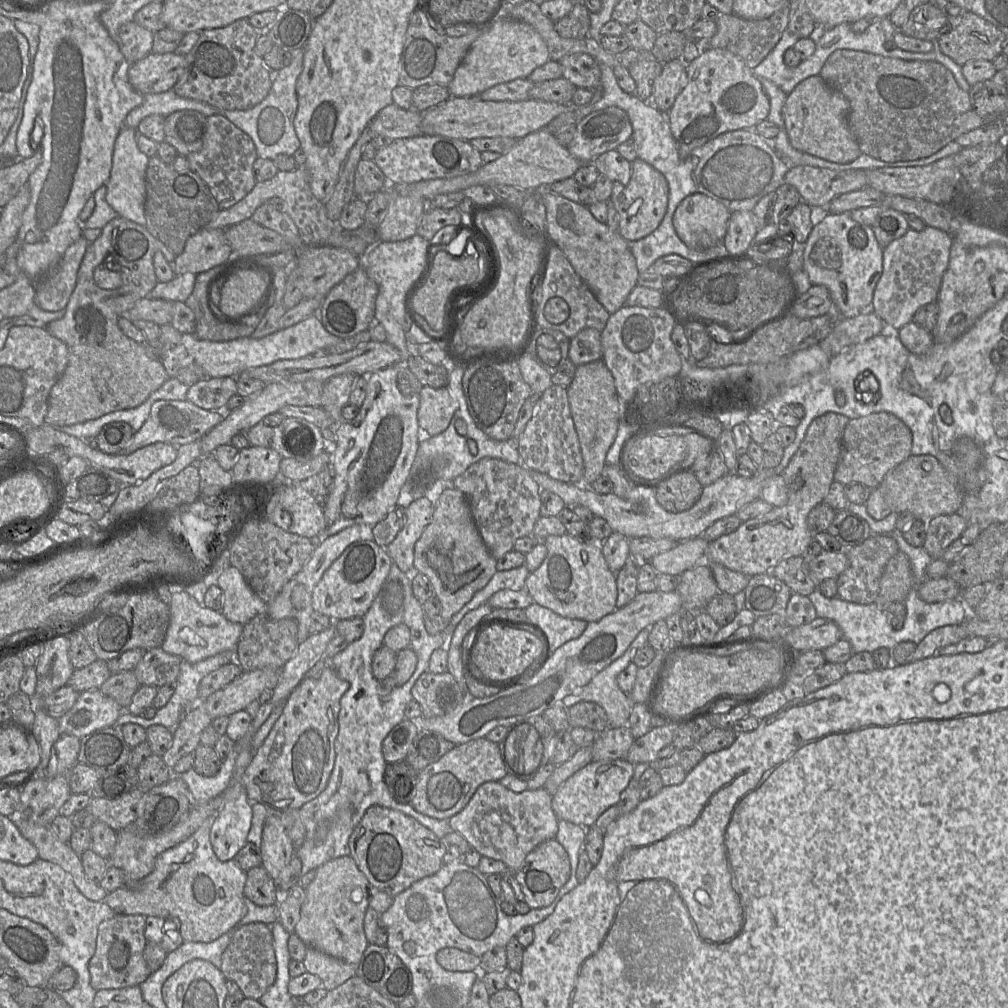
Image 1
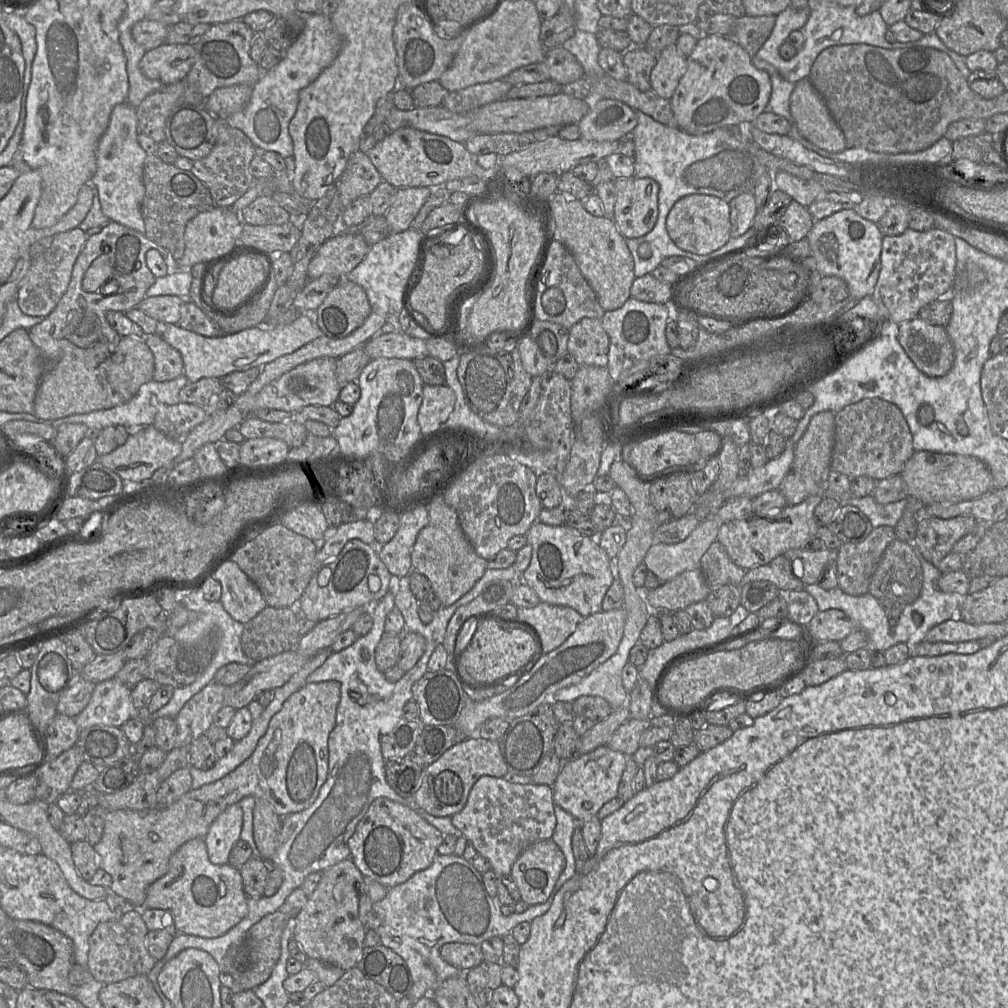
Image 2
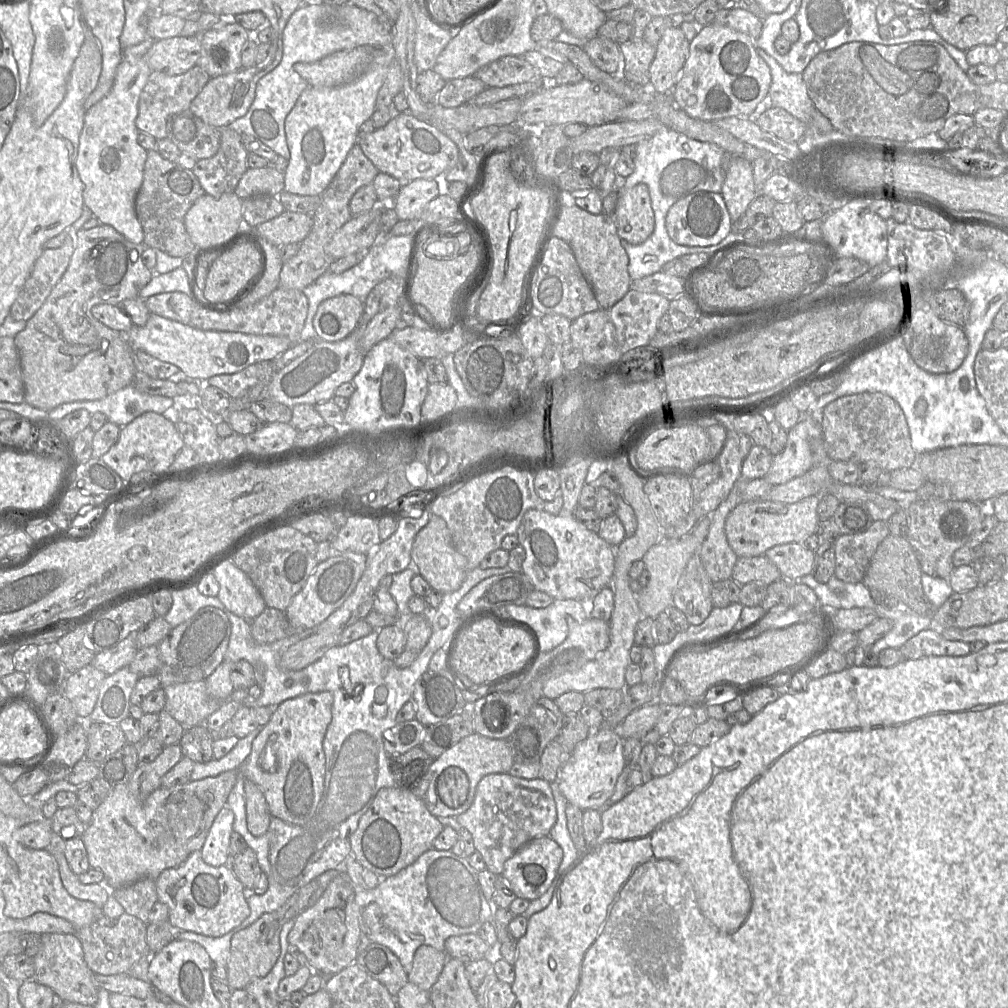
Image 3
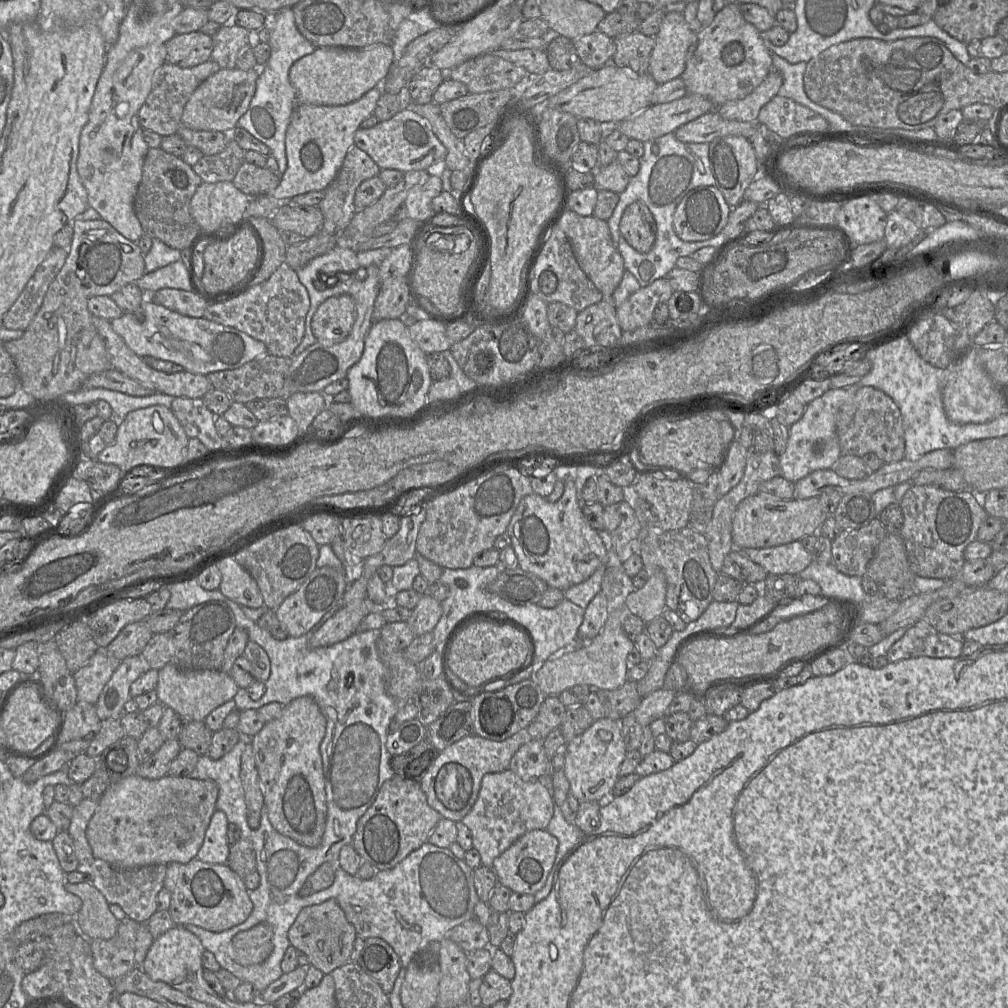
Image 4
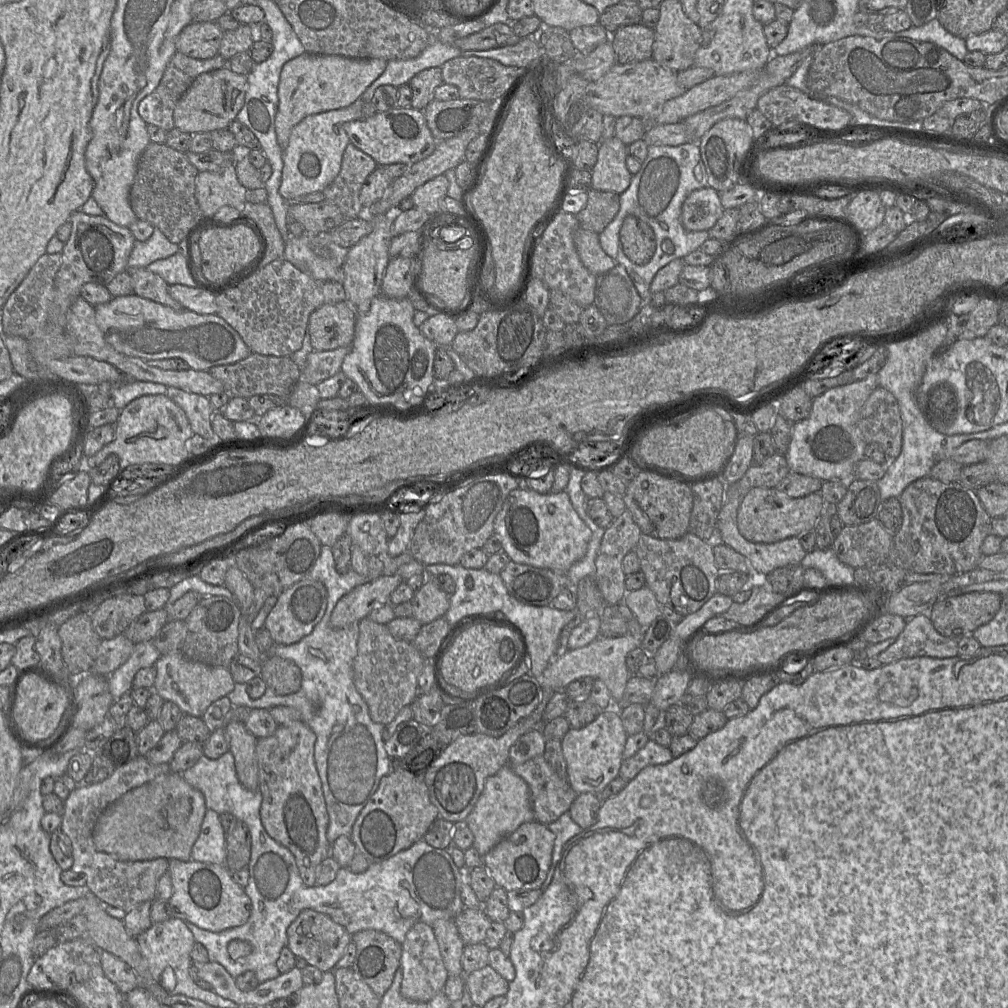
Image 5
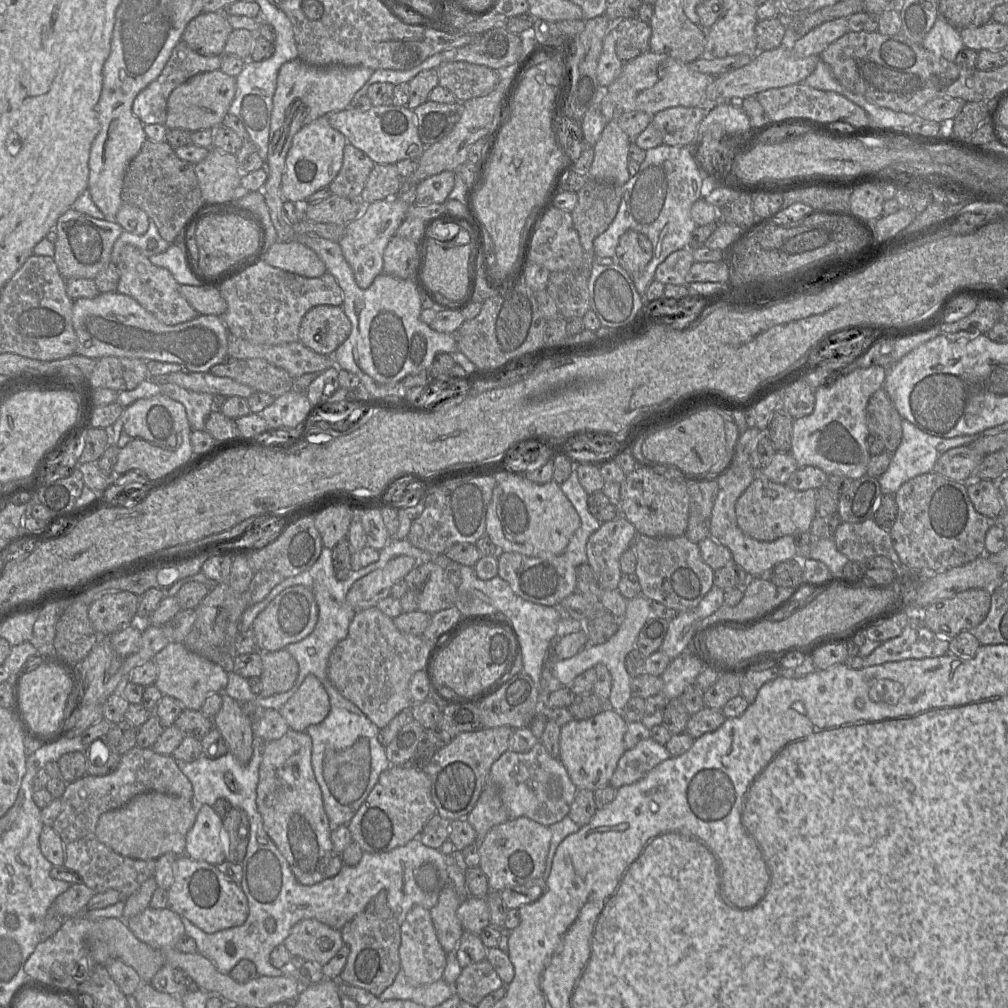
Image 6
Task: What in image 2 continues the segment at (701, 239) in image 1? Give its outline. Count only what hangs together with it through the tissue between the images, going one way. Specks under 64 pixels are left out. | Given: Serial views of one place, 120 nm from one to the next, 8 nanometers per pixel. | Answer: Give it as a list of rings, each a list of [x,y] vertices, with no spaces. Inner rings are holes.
[[[687,195],[673,205],[666,219],[666,227],[669,237],[680,249],[697,255],[709,254],[730,240],[729,203],[711,195]]]

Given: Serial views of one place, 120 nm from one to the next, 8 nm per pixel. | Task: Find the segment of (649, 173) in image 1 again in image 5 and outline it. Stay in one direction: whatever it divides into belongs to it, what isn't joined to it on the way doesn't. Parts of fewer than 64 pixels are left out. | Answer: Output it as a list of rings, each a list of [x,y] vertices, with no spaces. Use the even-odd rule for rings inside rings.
[[[628,215],[620,229],[620,243],[624,254],[635,264],[647,264],[656,250],[655,234],[641,219]]]

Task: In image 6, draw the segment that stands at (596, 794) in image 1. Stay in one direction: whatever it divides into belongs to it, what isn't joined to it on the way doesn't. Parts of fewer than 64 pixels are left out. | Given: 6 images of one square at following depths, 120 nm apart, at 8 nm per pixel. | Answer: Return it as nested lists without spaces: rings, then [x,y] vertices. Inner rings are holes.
[[[606,706],[594,717],[573,719],[561,727],[559,760],[578,789],[595,791],[609,785],[618,761],[626,751],[624,735],[627,724],[621,714]]]

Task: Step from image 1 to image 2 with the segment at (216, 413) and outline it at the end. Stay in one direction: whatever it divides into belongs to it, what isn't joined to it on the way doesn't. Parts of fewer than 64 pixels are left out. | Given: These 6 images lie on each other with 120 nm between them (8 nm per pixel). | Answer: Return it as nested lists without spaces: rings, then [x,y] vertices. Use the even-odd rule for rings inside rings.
[[[156,395],[151,396],[150,404],[156,408],[152,425],[173,439],[183,439],[209,416],[208,408],[183,402],[167,405],[160,403]]]

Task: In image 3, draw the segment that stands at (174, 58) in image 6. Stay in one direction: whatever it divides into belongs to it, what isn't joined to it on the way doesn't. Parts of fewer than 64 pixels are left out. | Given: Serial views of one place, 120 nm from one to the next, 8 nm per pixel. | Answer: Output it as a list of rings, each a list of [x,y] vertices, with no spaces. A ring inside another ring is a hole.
[[[194,65],[185,73],[175,76],[170,76],[158,71],[151,72],[138,102],[138,115],[135,120],[138,131],[147,133],[156,140],[167,138],[168,119],[182,111],[190,110],[192,100],[209,79],[210,76],[197,65]]]

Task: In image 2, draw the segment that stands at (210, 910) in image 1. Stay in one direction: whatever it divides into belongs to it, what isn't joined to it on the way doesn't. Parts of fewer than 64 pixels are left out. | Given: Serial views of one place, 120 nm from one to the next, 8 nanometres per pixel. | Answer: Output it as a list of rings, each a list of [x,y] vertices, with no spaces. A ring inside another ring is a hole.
[[[204,838],[189,840],[174,852],[170,858],[167,873],[150,885],[141,909],[161,909],[168,911],[173,916],[177,933],[202,938],[223,936],[248,913],[247,895],[244,891],[240,871],[229,863],[222,865],[213,864],[209,860]]]

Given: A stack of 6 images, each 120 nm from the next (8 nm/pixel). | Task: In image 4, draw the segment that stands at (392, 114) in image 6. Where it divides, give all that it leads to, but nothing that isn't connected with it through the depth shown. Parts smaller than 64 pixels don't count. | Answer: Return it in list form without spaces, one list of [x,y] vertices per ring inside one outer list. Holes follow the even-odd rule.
[[[409,109],[400,110],[390,119],[378,122],[371,128],[358,128],[354,133],[354,145],[366,152],[380,169],[397,169],[404,173],[427,170],[430,175],[437,164],[444,164],[447,154],[428,121]]]

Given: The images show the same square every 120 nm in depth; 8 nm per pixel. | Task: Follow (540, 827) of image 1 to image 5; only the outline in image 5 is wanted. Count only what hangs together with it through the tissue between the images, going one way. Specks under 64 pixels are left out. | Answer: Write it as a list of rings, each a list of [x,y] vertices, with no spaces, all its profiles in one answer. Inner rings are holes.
[[[509,764],[489,776],[474,808],[464,820],[473,834],[472,846],[483,857],[521,824],[535,820],[528,784]]]

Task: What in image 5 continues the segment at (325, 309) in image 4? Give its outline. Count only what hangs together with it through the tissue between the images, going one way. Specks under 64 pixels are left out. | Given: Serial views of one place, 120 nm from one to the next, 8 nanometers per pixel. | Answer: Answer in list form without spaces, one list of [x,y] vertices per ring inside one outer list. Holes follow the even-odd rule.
[[[347,301],[328,303],[311,313],[308,330],[315,351],[334,350],[351,346],[356,324],[356,313]]]

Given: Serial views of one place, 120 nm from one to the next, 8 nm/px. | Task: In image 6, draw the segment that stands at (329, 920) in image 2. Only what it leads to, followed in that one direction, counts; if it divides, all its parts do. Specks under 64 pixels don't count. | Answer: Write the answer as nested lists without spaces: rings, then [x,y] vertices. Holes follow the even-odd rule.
[[[303,919],[292,927],[283,944],[291,956],[300,956],[322,967],[335,956],[344,942],[340,930],[315,919]]]

